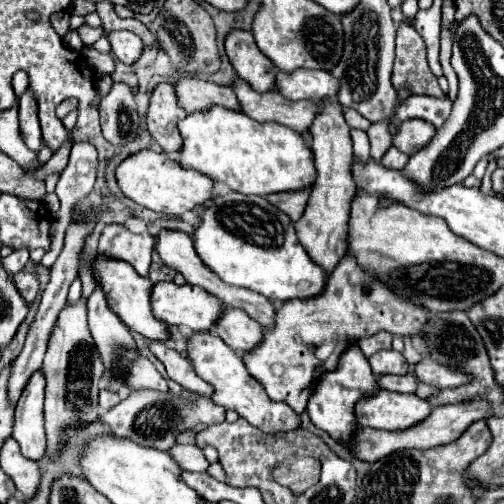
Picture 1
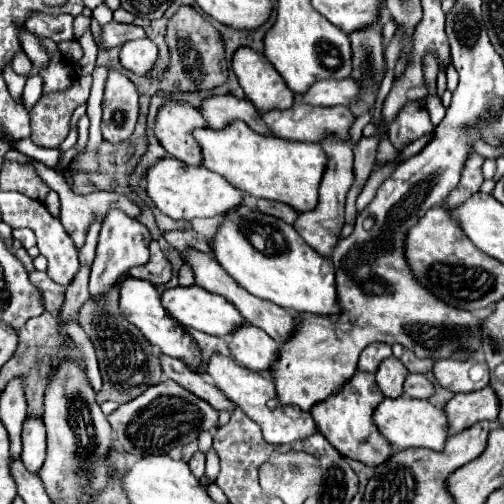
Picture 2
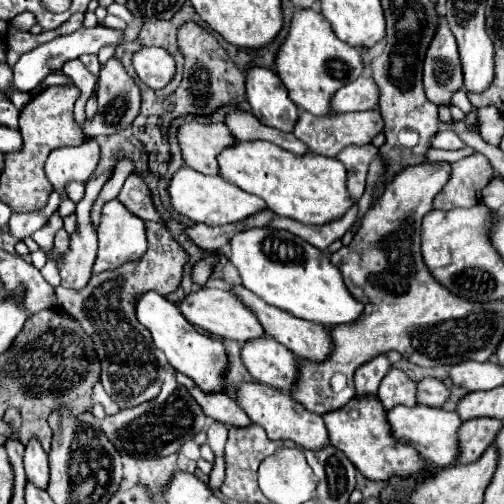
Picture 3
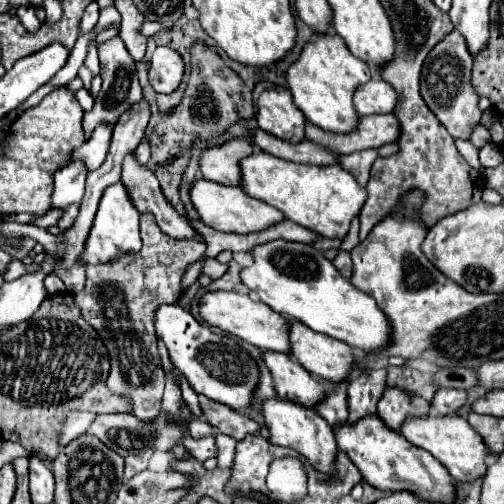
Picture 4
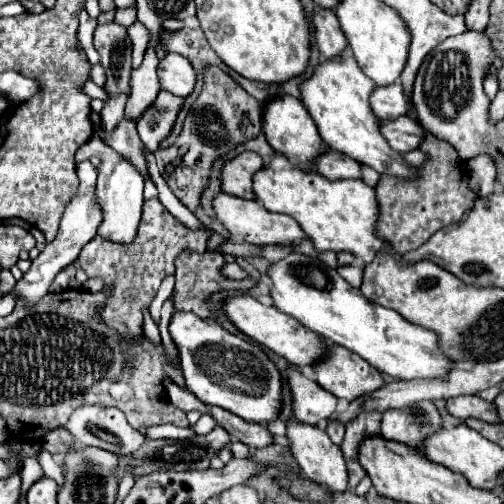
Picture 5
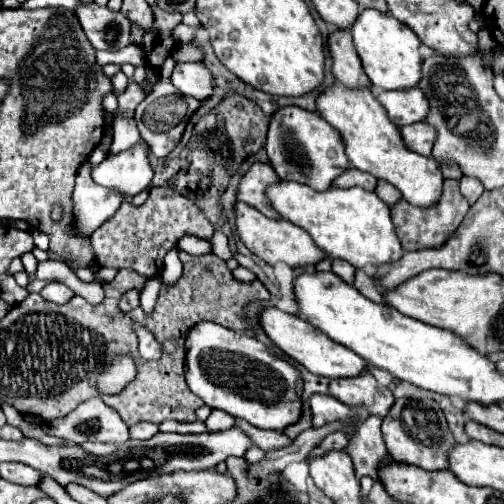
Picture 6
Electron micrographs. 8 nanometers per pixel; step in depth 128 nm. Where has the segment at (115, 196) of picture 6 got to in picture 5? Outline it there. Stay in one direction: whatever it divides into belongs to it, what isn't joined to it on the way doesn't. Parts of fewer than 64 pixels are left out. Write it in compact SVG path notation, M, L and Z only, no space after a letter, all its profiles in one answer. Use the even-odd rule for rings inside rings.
M88 160L77 164L77 176L80 180L80 188L78 188L78 194L72 198L72 202L68 204L64 216L62 216L62 222L60 222L60 230L58 230L58 236L46 244L46 248L40 252L40 256L36 260L32 260L32 266L30 270L16 282L14 290L10 292L16 302L18 300L24 300L24 304L36 304L36 300L42 300L46 294L48 294L48 288L54 280L54 276L68 264L72 264L78 254L80 254L80 248L84 244L88 244L94 236L96 236L96 228L102 220L102 212L100 212L100 206L96 204L96 168Z

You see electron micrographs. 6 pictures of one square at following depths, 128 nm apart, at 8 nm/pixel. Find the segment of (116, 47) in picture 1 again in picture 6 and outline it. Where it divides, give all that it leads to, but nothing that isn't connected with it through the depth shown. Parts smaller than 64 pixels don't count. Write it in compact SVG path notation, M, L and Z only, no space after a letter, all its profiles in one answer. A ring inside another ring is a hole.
M178 62L172 72L172 84L180 94L196 100L212 96L212 74L198 62Z

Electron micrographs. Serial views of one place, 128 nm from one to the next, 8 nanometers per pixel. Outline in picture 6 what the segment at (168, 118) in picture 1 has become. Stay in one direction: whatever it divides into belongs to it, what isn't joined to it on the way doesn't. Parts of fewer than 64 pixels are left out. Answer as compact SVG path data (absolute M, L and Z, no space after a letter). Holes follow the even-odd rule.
M254 162L248 172L240 178L240 184L238 184L238 192L236 192L236 198L254 206L256 210L260 210L262 214L270 216L270 218L280 218L280 214L270 206L268 198L264 196L264 190L268 184L276 182L276 172L270 164L264 164L264 162Z

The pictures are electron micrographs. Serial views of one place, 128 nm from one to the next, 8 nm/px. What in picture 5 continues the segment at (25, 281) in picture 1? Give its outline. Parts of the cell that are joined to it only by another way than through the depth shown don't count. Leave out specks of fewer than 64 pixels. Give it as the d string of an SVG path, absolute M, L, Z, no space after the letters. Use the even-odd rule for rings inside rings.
M148 200L144 202L142 222L132 244L122 246L96 238L82 248L80 268L88 274L88 278L100 278L104 280L104 286L112 286L106 304L100 308L98 314L104 320L104 324L110 324L110 328L116 328L116 332L120 334L126 360L132 362L132 344L140 342L142 336L142 326L144 326L142 310L150 306L162 280L174 274L176 256L184 250L204 254L206 238L208 232L186 228L160 204L160 200Z

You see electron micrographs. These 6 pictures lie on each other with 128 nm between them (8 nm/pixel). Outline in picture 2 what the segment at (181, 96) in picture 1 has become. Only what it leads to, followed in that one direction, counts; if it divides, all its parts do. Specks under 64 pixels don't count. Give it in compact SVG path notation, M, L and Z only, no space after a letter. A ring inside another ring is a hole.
M232 94L224 96L208 96L200 104L200 114L212 128L224 128L232 120L244 120L250 128L254 128L260 134L270 134L266 124L260 120L258 110L248 98L236 98Z

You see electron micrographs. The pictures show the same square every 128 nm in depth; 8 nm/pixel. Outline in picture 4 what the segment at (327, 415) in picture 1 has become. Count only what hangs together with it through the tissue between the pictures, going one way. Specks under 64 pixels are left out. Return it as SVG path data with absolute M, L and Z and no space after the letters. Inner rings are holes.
M366 416L364 420L356 420L356 424L340 424L334 428L334 436L338 448L348 454L348 458L362 472L362 478L380 488L380 490L410 490L422 500L440 500L450 502L454 498L454 480L446 472L446 468L426 450L416 448L400 432L392 432L380 416Z

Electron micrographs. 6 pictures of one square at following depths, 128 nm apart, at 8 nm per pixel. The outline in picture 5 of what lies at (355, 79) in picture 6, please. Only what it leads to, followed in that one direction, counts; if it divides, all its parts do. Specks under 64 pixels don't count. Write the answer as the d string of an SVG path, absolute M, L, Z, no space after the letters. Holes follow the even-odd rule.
M314 10L312 14L312 24L314 24L314 36L320 54L326 58L334 58L346 50L346 38L344 32L340 30L340 24L336 20L334 10Z

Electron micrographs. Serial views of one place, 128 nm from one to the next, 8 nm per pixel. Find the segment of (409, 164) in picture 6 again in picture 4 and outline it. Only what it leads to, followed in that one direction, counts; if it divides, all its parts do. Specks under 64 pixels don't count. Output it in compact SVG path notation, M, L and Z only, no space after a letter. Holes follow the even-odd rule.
M314 32L304 44L300 58L288 68L286 82L292 92L294 104L304 112L306 120L328 132L350 132L358 124L358 114L352 106L352 94L358 84L372 78L368 64L348 52L348 46L340 36L324 32Z

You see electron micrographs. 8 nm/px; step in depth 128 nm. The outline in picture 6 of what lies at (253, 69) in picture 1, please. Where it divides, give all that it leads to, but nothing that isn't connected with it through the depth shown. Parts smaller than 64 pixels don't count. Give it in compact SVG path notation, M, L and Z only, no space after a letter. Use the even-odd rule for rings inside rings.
M286 106L280 110L282 122L268 128L266 152L270 164L282 180L304 182L316 190L326 190L332 186L332 180L348 168L348 158L344 154L342 140L336 130L316 112L302 110L298 106Z

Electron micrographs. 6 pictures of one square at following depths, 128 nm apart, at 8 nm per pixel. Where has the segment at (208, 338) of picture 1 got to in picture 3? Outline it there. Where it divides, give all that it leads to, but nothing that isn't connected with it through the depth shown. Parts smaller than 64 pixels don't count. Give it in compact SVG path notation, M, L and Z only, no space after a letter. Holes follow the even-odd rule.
M240 382L236 390L236 402L254 424L266 430L270 440L292 440L298 446L310 448L310 450L316 450L328 444L328 432L322 416L308 412L304 406L294 402L286 392L280 392L260 382Z

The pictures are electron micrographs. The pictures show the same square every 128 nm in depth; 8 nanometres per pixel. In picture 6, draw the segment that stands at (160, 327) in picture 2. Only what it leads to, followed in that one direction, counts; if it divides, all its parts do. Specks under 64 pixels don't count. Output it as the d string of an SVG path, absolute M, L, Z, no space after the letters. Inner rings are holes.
M200 322L194 324L188 330L186 336L186 382L190 390L204 400L210 408L224 410L232 416L238 416L256 428L268 428L268 430L284 430L286 426L294 424L300 418L302 412L302 378L298 370L288 364L284 358L274 354L268 346L258 342L256 338L248 336L246 332L230 330L224 326L218 326L214 322Z

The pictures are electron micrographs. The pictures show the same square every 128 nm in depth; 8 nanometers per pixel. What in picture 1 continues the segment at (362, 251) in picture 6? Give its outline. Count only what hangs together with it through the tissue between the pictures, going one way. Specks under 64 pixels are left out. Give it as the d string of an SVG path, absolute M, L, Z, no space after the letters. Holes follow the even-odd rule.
M210 106L180 120L182 148L174 156L184 168L198 170L214 182L224 182L242 194L268 196L282 190L300 190L314 184L316 168L312 150L298 132L282 124L260 124L242 110Z

